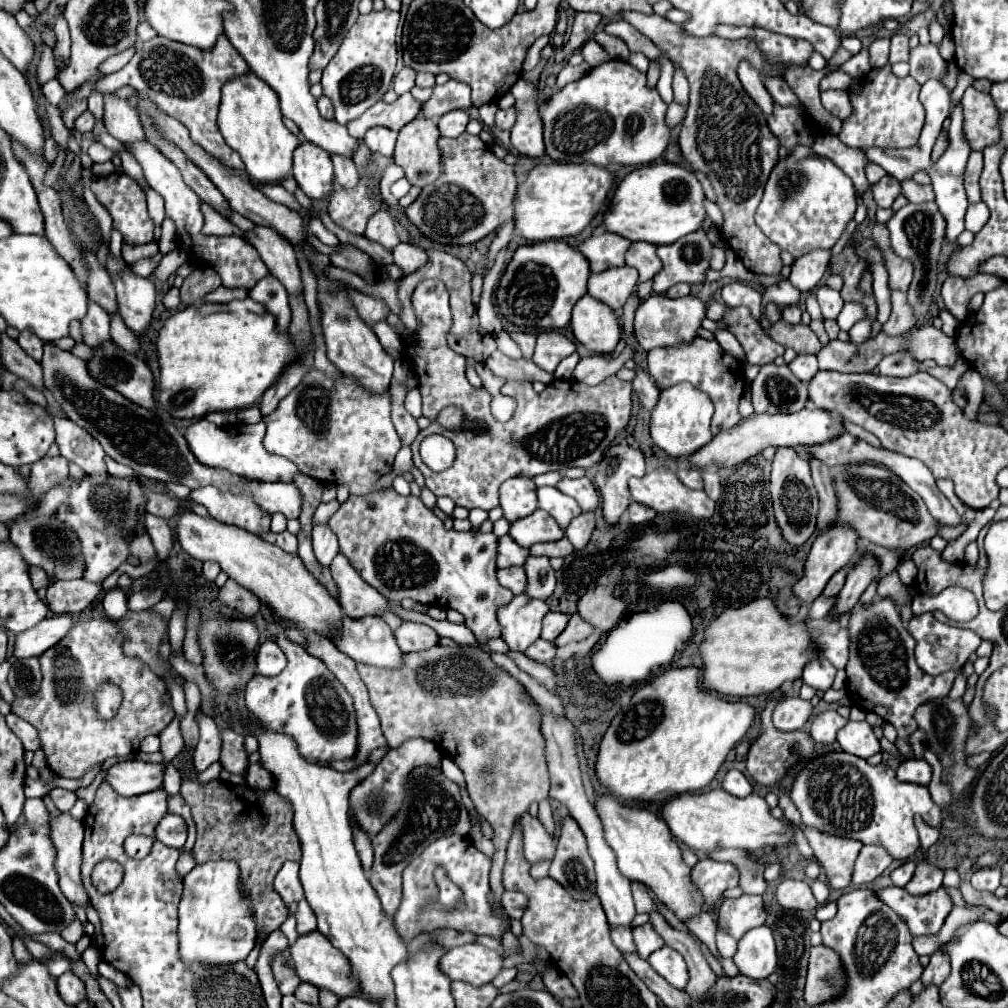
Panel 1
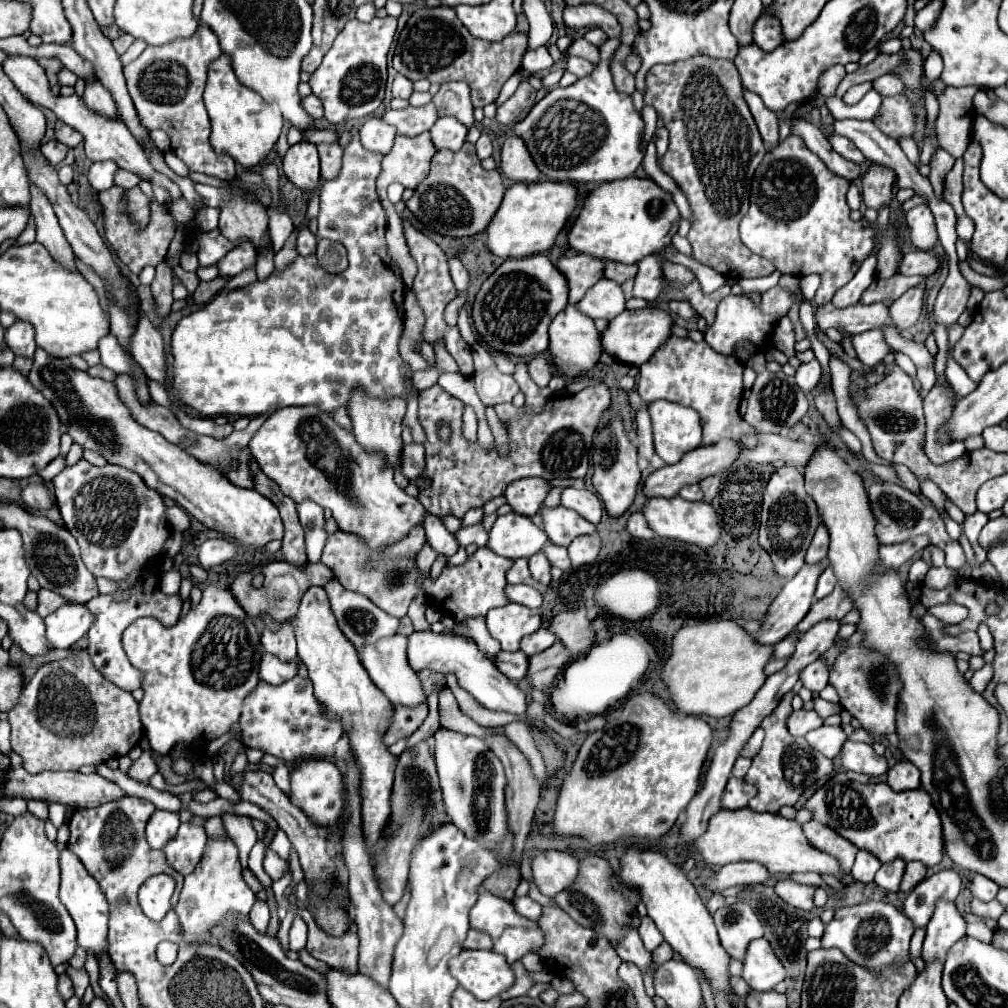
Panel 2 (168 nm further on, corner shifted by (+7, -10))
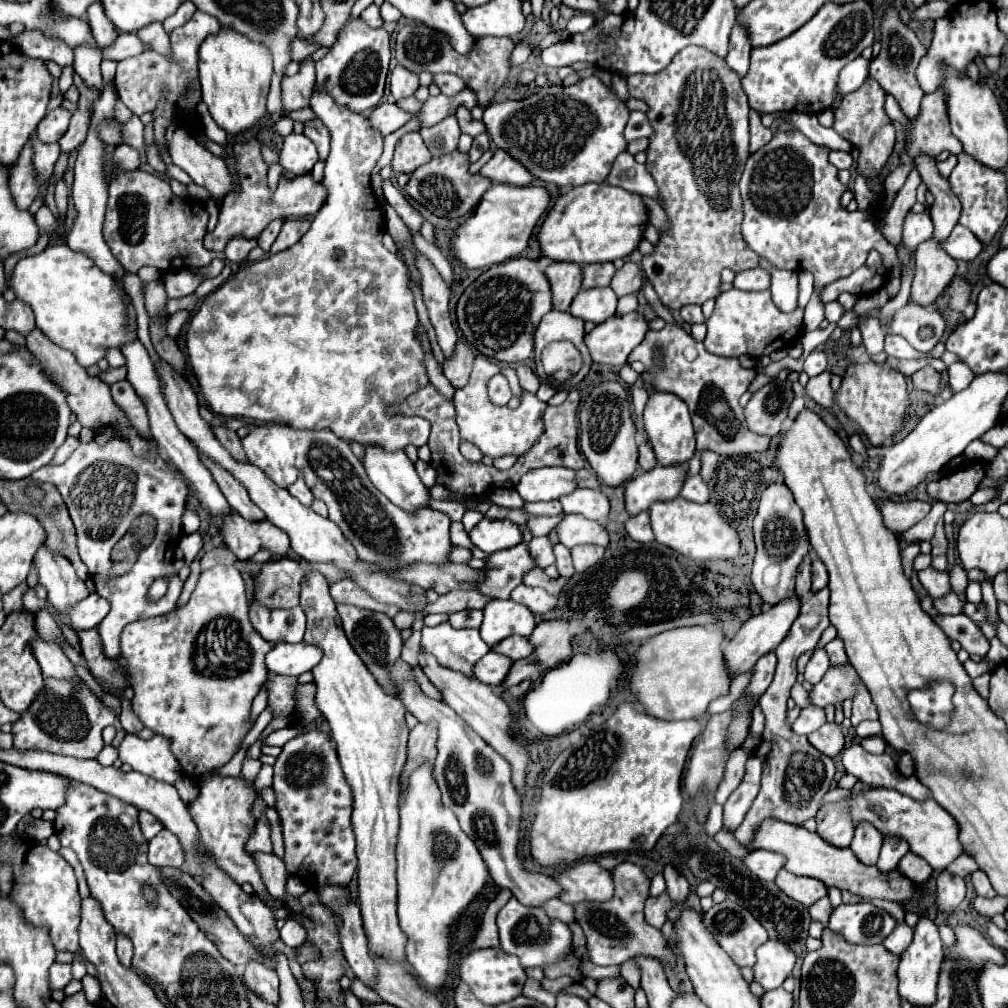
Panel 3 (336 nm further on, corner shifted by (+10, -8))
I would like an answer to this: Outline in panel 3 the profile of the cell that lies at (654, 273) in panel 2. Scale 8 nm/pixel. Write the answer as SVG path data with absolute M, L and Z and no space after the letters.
M625 261L623 269L617 269L613 281L611 281L611 289L623 297L623 295L631 295L631 293L639 293L643 289L645 277L643 277L643 269L641 265L633 263L633 261Z

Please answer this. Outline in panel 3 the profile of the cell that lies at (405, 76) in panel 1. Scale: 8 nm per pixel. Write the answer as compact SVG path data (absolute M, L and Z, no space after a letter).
M397 65L391 73L391 83L389 85L391 85L391 93L393 93L395 99L411 97L419 87L419 77L415 73L407 73L407 69Z

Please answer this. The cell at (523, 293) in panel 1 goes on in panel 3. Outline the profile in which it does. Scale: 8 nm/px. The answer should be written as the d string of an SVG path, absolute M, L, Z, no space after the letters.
M519 257L493 265L471 283L457 303L457 323L465 339L489 359L519 363L533 357L535 329L553 309L551 285L537 261Z

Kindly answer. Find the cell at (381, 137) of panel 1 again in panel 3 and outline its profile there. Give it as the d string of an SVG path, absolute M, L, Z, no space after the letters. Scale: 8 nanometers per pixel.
M381 103L379 107L375 107L369 115L371 127L375 131L379 131L381 135L389 135L393 131L397 131L399 127L403 127L407 121L411 119L411 113L401 111L395 103Z

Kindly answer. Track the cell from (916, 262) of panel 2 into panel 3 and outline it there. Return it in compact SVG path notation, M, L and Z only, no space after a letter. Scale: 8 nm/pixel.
M957 225L953 229L953 233L941 243L941 249L945 253L949 253L953 259L963 259L963 261L971 261L979 255L979 251L983 249L983 245L979 243L979 239L963 225Z

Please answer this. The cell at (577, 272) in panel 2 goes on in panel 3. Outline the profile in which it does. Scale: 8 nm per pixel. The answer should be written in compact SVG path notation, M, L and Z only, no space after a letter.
M555 261L545 269L545 275L551 283L553 291L553 309L569 311L571 301L581 291L583 283L583 267L579 263Z

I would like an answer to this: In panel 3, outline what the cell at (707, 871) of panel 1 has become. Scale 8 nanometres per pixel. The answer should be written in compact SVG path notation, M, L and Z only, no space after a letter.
M751 851L747 853L741 863L755 873L761 881L773 881L775 873L783 867L783 857L779 853L767 853L767 851Z

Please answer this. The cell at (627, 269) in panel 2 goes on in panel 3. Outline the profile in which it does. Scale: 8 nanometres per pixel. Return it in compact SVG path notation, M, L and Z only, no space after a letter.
M593 263L593 265L583 265L583 289L589 287L607 287L611 285L611 279L615 275L615 265L613 263Z

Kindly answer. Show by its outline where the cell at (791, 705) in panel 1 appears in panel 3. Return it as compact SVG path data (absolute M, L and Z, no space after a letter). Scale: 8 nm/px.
M809 705L809 707L805 707L805 709L801 711L801 715L793 721L791 729L793 729L793 733L797 733L797 735L809 735L809 733L817 731L823 723L825 723L825 713L823 713L823 709L817 707L817 705Z

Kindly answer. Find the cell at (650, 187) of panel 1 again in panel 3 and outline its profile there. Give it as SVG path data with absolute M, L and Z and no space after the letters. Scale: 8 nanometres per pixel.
M585 183L555 201L539 229L539 245L543 257L553 261L575 261L581 265L617 261L639 247L647 221L647 207L641 195L609 183Z

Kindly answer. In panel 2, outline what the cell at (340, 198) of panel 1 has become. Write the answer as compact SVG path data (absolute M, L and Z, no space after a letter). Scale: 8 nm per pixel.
M350 127L350 143L344 147L344 157L342 157L342 169L340 175L332 181L324 181L320 187L320 213L318 213L318 231L316 231L316 241L320 239L330 239L330 241L338 241L348 249L348 259L350 265L348 269L344 269L342 273L328 273L318 265L316 255L298 255L286 269L276 271L266 279L266 281L254 281L248 287L242 289L224 289L222 293L218 293L214 299L208 301L204 307L200 307L198 311L186 315L180 319L180 323L176 325L174 333L172 333L172 355L174 355L174 379L172 379L172 391L176 395L178 401L182 401L184 405L192 407L194 411L198 411L202 417L218 417L218 415L238 415L238 417L258 417L264 413L274 413L282 407L302 407L302 405L316 405L320 411L326 413L334 413L338 407L348 407L350 403L350 395L356 389L366 391L368 397L378 397L378 399L408 399L410 391L416 391L414 385L408 385L404 381L404 373L402 373L402 365L404 359L400 357L398 351L398 341L402 335L402 327L404 327L404 281L402 281L402 271L396 265L396 261L388 255L386 249L386 213L378 201L376 195L376 177L380 175L380 163L382 163L382 155L378 155L376 151L366 151L358 139L358 127Z

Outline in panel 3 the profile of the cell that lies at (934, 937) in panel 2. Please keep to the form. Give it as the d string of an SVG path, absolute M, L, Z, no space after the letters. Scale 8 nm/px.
M943 871L937 877L937 899L935 907L941 915L951 915L965 899L965 881L961 877L951 877L947 871Z

